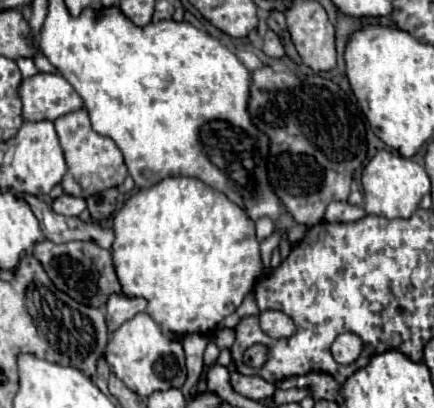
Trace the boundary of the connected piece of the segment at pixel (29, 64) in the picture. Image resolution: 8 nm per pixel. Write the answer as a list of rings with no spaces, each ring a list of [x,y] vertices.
[[[20,58],[16,64],[18,64],[18,68],[20,68],[24,78],[32,78],[32,76],[38,74],[38,68],[36,68],[36,64],[30,58]]]

